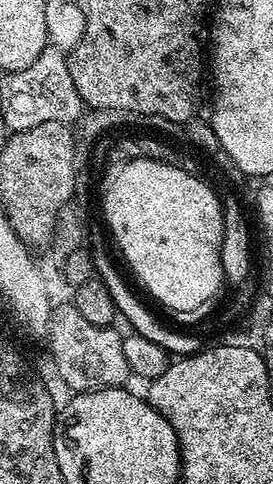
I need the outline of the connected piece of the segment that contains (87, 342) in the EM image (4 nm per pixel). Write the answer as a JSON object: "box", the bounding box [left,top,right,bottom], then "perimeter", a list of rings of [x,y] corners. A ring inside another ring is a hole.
{"box":[46,304,130,393],"perimeter":[[[57,304],[48,324],[46,344],[52,352],[52,365],[56,373],[76,393],[92,389],[119,389],[129,384],[130,370],[126,363],[124,337],[116,327],[94,327],[77,311],[75,305]]]}

